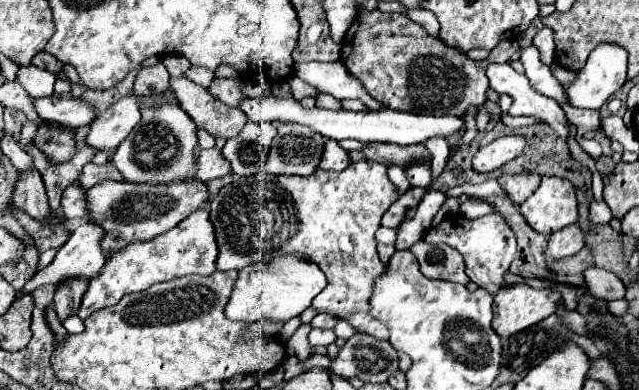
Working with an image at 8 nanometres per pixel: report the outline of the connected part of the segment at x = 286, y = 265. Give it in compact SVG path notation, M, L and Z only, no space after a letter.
M297 254L279 256L267 264L249 264L239 272L225 314L231 320L245 320L251 324L265 320L287 322L309 308L311 300L325 288L325 284L325 274L319 266Z

